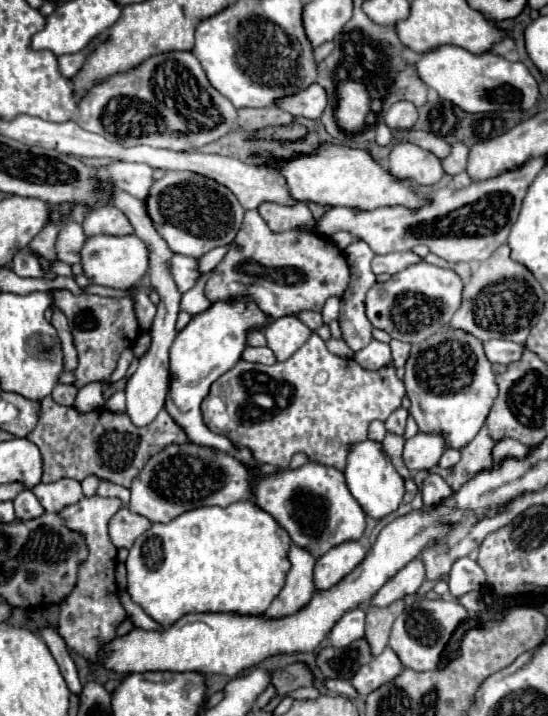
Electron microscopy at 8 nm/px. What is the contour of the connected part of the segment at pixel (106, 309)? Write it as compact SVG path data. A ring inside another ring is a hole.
M53 290L53 306L59 308L71 326L71 334L79 352L79 366L73 372L77 376L75 386L83 388L91 382L107 380L123 350L135 346L141 330L135 318L133 298L103 298L97 294L73 294L69 290Z

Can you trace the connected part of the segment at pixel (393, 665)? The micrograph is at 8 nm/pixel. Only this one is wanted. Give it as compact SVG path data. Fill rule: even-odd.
M385 648L385 652L381 652L369 664L357 670L357 674L351 678L351 684L361 696L367 696L381 684L393 680L399 672L401 672L401 662L397 654L391 648Z

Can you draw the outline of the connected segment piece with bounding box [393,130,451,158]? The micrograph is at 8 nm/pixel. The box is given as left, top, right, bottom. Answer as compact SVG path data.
M397 130L393 134L395 140L407 140L411 144L417 144L429 152L433 152L437 158L447 158L451 154L451 144L445 142L443 138L435 136L435 134L429 134L429 132L421 132L421 130Z

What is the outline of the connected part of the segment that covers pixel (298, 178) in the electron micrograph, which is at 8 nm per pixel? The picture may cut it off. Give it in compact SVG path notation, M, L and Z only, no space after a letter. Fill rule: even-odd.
M323 142L311 154L299 154L285 160L275 158L273 154L265 154L263 166L275 166L275 170L283 174L291 198L305 204L347 206L357 210L375 210L381 206L405 206L407 210L415 212L423 208L429 198L421 192L415 192L411 182L395 178L379 160L371 158L367 150L339 146L333 142Z

